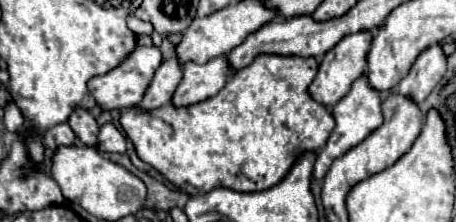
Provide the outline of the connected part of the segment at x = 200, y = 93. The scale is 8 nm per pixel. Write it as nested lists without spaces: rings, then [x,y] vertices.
[[[217,56],[205,64],[185,62],[183,80],[173,96],[175,106],[191,106],[215,96],[229,76],[233,76],[233,68],[229,66],[227,56]]]

